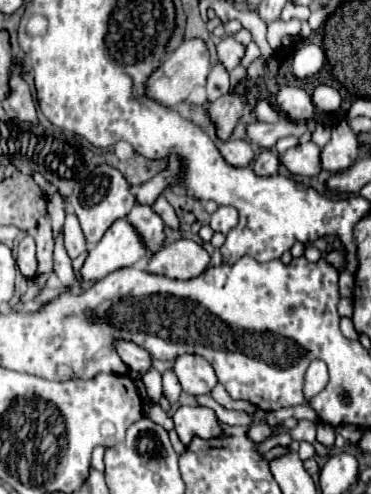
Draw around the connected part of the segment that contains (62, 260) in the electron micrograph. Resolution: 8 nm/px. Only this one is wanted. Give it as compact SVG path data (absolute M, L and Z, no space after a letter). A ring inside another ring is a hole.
M59 234L59 238L55 240L55 274L59 276L59 280L69 286L75 288L77 280L75 280L75 272L71 268L71 258L67 256L65 248L63 248L63 236Z

